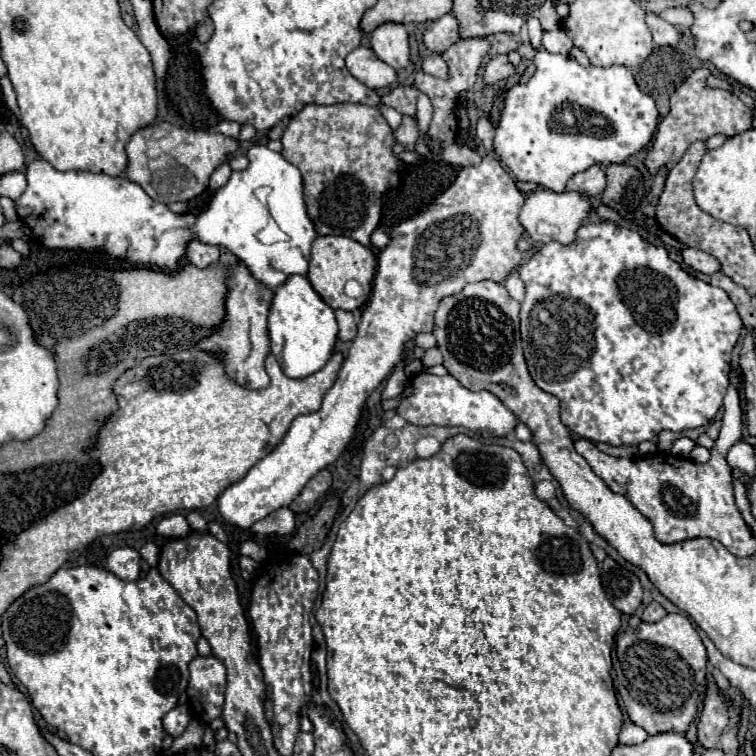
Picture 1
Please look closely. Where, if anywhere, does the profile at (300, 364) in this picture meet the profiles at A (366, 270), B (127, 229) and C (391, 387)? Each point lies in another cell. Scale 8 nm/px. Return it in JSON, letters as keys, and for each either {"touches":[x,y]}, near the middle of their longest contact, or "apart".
{"A":{"touches":[319,293]},"B":{"touches":[288,276]},"C":"apart"}

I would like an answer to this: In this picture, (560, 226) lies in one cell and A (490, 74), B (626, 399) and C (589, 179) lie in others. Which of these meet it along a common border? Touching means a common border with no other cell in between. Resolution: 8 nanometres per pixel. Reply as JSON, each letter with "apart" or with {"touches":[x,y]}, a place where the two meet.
{"A":"apart","B":{"touches":[562,242]},"C":{"touches":[579,192]}}

